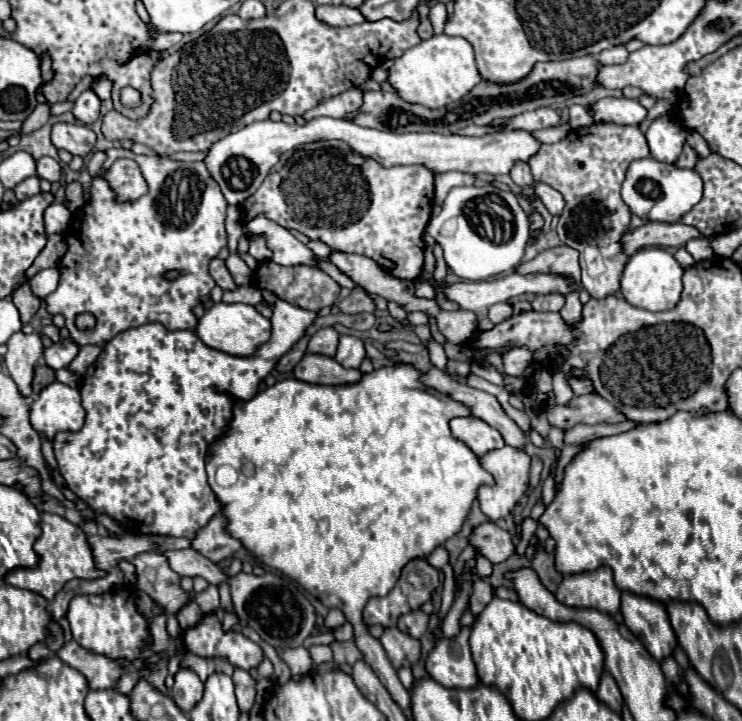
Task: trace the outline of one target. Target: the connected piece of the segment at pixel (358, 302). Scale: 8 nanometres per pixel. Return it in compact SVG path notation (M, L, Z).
M356 287L356 289L350 291L350 295L346 299L340 301L340 309L342 309L342 313L350 313L350 315L364 313L364 311L366 313L374 313L376 311L376 303L362 287Z

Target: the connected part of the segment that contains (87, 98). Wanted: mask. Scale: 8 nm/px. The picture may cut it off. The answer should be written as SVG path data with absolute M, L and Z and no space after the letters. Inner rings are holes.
M88 89L76 99L76 103L72 107L72 115L86 125L94 123L100 117L100 99L94 95L94 91Z

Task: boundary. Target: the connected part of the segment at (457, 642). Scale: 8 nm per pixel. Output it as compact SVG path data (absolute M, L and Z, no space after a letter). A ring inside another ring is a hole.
M472 626L462 627L452 639L440 639L426 659L426 671L434 681L456 687L472 689L478 685L474 661L470 657L469 637Z

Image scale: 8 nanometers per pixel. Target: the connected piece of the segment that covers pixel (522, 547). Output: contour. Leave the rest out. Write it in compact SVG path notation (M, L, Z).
M530 517L524 519L522 523L522 531L520 534L520 542L516 548L516 551L520 555L524 555L526 548L529 544L530 538L538 526L538 522L534 521Z

